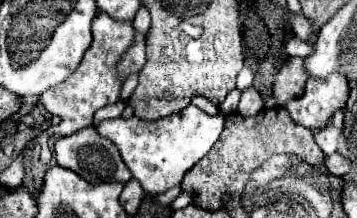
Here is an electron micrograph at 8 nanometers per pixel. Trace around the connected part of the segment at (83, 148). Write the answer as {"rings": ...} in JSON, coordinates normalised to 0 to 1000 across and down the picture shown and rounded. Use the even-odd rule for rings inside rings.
{"rings":[[[261,578],[227,587],[221,606],[210,606],[199,624],[165,633],[154,651],[154,716],[160,716],[165,761],[216,789],[244,835],[266,835],[266,844],[277,844],[277,835],[339,835],[339,844],[350,844],[367,817],[356,761],[345,752],[345,734],[333,716],[333,688],[317,670],[311,642],[277,624],[277,606]]]}

